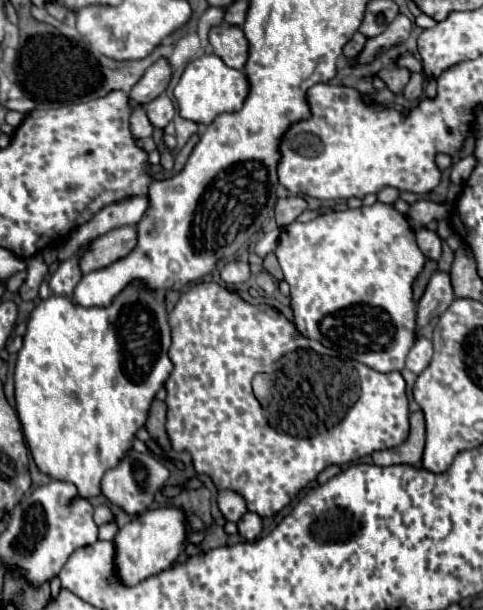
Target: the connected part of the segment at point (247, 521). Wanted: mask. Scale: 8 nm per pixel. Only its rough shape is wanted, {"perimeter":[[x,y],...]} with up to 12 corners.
{"perimeter":[[242,515],[238,531],[246,541],[262,533],[262,517]]}

